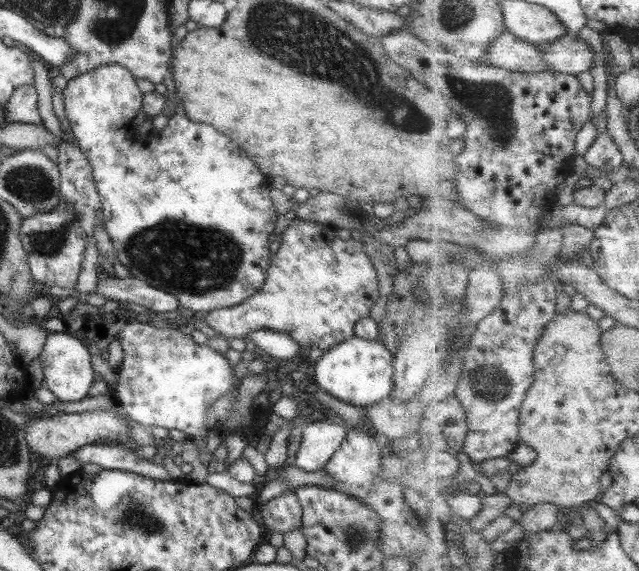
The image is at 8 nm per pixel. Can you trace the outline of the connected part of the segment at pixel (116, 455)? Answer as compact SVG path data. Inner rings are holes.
M89 444L72 451L71 456L81 466L89 462L103 470L128 471L154 480L176 481L163 467L155 467L152 461L135 455L130 445Z

